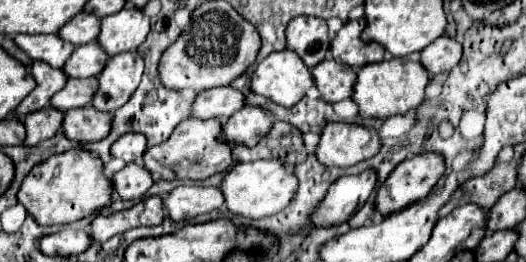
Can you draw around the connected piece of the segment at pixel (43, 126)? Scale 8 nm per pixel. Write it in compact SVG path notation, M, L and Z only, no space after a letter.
M52 106L30 112L24 118L24 126L26 126L26 132L28 132L24 144L32 146L32 144L38 144L42 140L52 138L62 128L62 118L64 118L64 114L60 110L54 110Z

